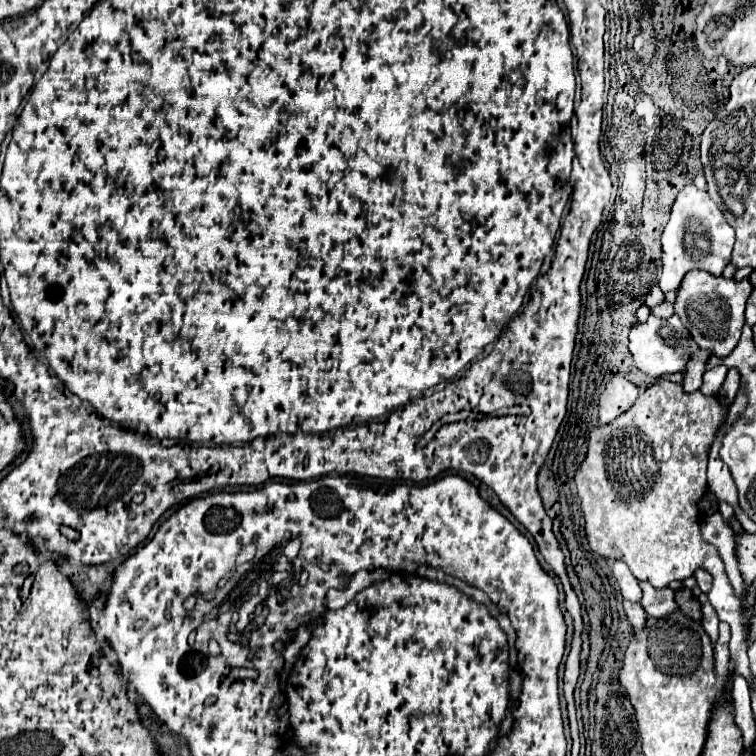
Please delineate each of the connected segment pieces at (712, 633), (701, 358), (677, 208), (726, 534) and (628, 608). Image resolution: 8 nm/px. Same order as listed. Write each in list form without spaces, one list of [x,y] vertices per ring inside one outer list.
[[[706,602],[702,604],[702,612],[703,620],[701,620],[701,626],[703,626],[703,630],[709,634],[709,638],[711,638],[713,642],[717,642],[717,638],[719,638],[718,627],[720,620],[716,615],[716,611],[709,602]]]
[[[699,350],[697,354],[691,356],[691,362],[685,368],[685,380],[683,380],[683,388],[687,392],[695,392],[701,386],[701,376],[705,372],[705,360],[709,358],[709,350]]]
[[[693,184],[685,186],[671,208],[671,218],[661,236],[663,244],[663,266],[659,276],[659,288],[663,292],[675,292],[681,286],[681,278],[689,270],[707,270],[711,274],[723,274],[723,268],[731,262],[735,234],[725,222],[717,204],[709,198],[707,192],[697,190]]]
[[[715,512],[715,514],[705,518],[705,532],[703,532],[703,536],[717,546],[717,550],[719,550],[723,562],[725,562],[727,576],[729,576],[733,588],[735,588],[735,594],[739,596],[739,600],[745,600],[747,584],[741,578],[739,566],[737,566],[737,560],[735,560],[735,554],[733,554],[735,540],[731,540],[731,534],[735,534],[735,532],[725,526],[725,522],[723,522],[719,512]]]
[[[627,600],[623,602],[623,606],[625,606],[625,614],[627,614],[629,622],[633,624],[635,632],[637,632],[637,630],[645,630],[645,624],[647,624],[647,614],[645,614],[643,606],[641,606],[641,604],[631,604],[631,602],[627,602]]]

